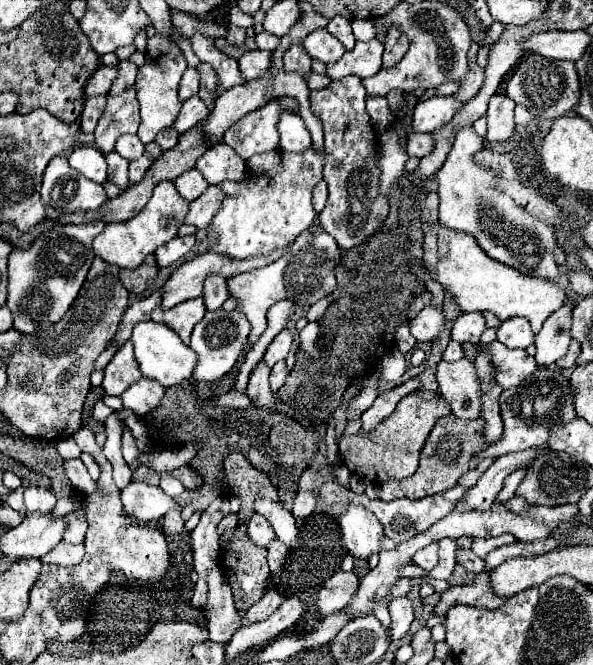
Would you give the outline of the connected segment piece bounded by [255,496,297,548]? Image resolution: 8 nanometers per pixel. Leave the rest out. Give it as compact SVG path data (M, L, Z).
M257 496L255 498L255 512L263 514L271 522L271 526L273 526L273 530L281 542L285 542L289 548L295 546L295 542L297 542L295 518L289 510L283 508L281 502L273 502L269 498Z

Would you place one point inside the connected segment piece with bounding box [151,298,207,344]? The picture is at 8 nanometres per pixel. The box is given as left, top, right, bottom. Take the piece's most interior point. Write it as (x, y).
(182, 318)

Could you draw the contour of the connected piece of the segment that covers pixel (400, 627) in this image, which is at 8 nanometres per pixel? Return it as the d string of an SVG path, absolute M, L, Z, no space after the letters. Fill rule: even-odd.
M407 596L393 598L389 604L389 614L391 614L391 636L393 640L401 640L409 632L409 626L415 618L413 602Z

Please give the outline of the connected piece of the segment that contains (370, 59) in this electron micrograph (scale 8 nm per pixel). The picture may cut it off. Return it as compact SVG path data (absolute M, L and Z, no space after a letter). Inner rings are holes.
M373 38L369 42L357 42L351 52L345 52L337 62L327 64L327 76L331 80L341 80L345 76L367 78L381 70L383 44Z

